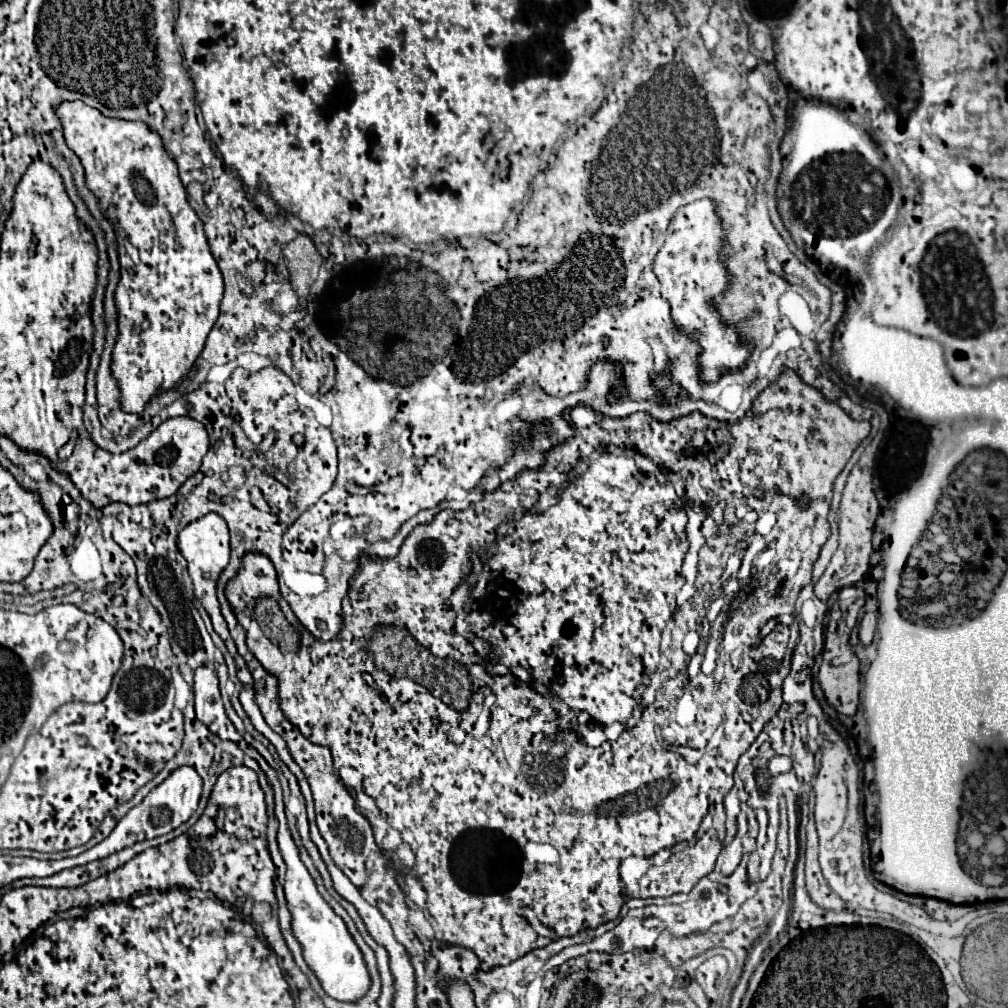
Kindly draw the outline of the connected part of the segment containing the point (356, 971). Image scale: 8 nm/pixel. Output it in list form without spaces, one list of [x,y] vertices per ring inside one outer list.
[[[275,792],[275,816],[279,822],[277,830],[277,842],[279,842],[279,852],[287,864],[287,876],[285,876],[285,898],[289,904],[289,910],[293,914],[293,934],[303,946],[303,956],[309,968],[315,972],[319,978],[325,994],[333,1000],[339,1002],[359,1002],[371,986],[371,974],[369,968],[363,960],[363,952],[349,934],[345,922],[333,912],[333,908],[323,900],[323,896],[317,892],[317,886],[307,872],[305,864],[299,858],[297,846],[289,834],[287,828],[287,818],[283,812],[283,796]]]

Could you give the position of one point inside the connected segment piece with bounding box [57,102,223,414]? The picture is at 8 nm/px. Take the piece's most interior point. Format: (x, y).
(168, 298)

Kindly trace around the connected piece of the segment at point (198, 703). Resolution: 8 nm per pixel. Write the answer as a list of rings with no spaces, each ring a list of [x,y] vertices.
[[[199,668],[195,672],[195,712],[197,716],[227,716],[221,694],[219,694],[219,684],[217,676],[211,668]]]

